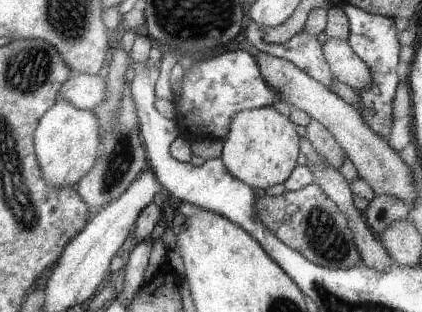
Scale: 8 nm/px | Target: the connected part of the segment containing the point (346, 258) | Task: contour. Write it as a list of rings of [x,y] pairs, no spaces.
[[[315,182],[295,191],[285,190],[277,196],[255,196],[253,209],[257,213],[258,221],[261,221],[281,243],[298,251],[310,263],[343,270],[355,265],[360,259],[345,215]]]

